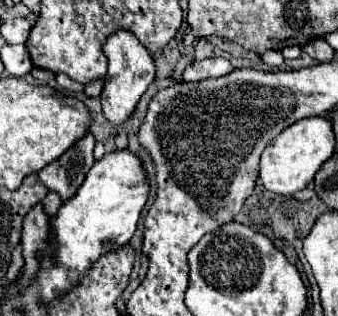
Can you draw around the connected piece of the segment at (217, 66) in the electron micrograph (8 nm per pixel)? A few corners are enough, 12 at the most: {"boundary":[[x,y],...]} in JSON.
{"boundary":[[227,59],[189,63],[183,81],[223,77],[233,71]]}

